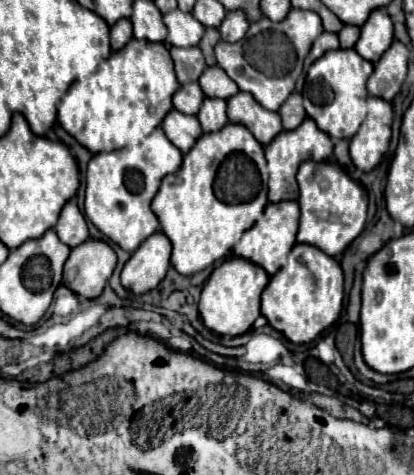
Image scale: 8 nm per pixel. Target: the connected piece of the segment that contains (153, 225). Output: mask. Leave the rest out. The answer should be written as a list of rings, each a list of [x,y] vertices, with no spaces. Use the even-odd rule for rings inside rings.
[[[157,127],[139,147],[97,153],[86,171],[85,215],[87,219],[121,249],[133,253],[149,235],[159,231],[159,221],[151,211],[151,201],[159,191],[161,179],[175,173],[183,153]]]

